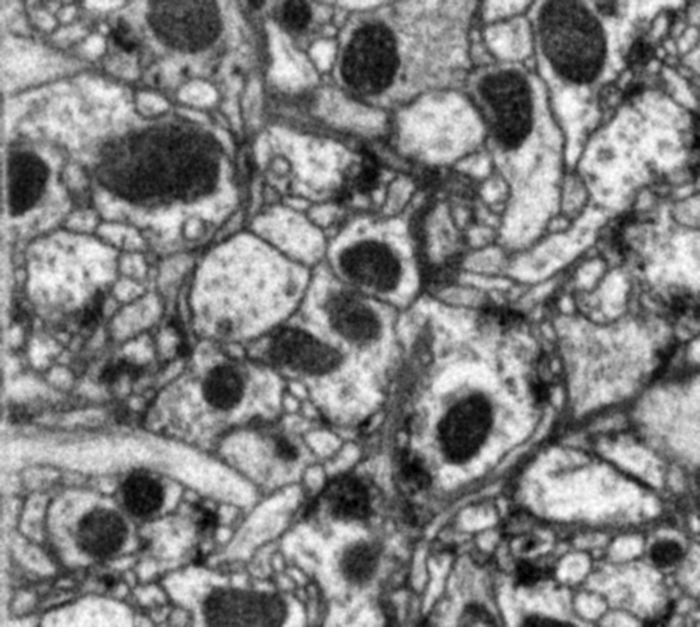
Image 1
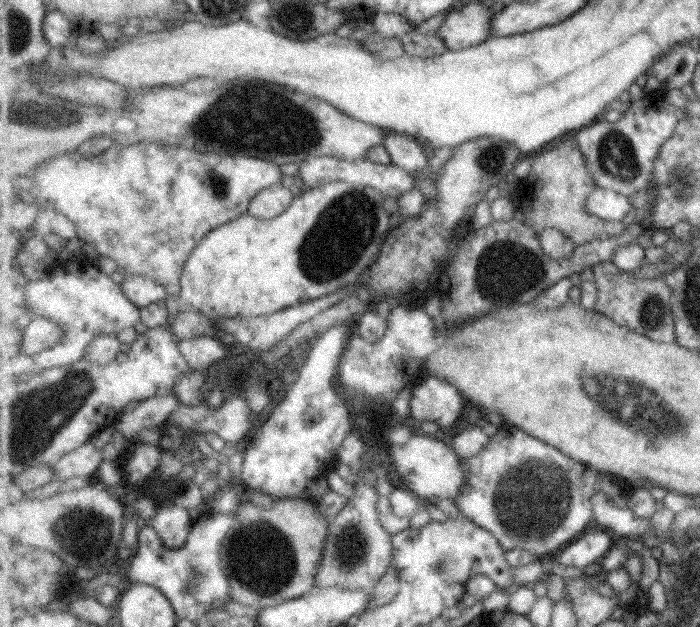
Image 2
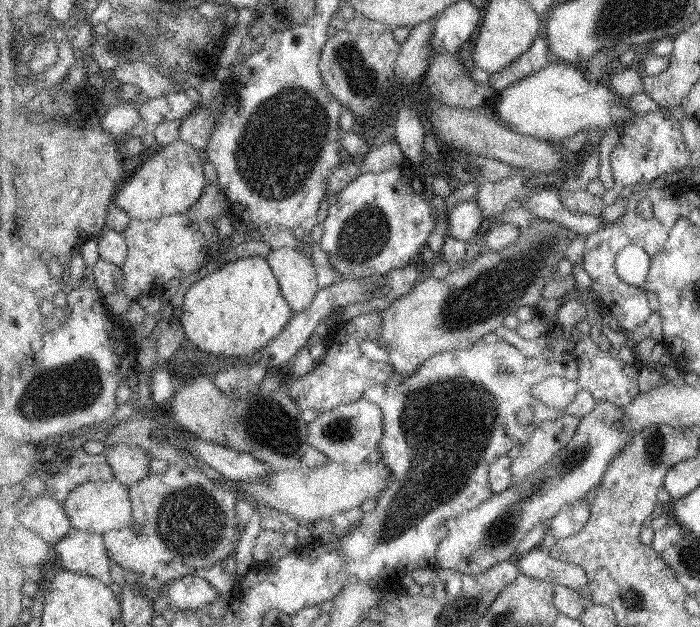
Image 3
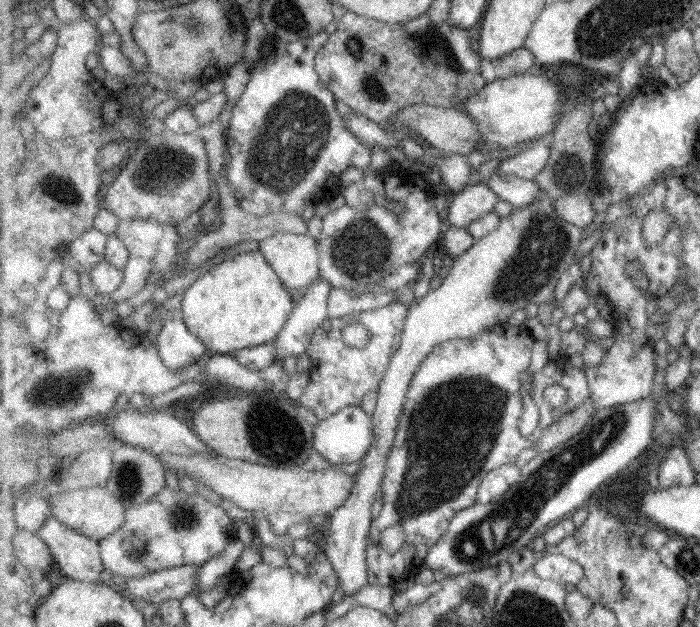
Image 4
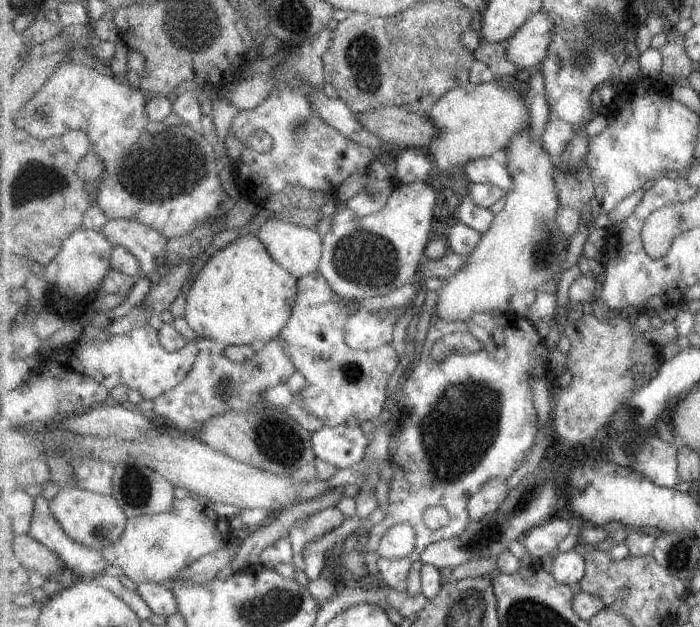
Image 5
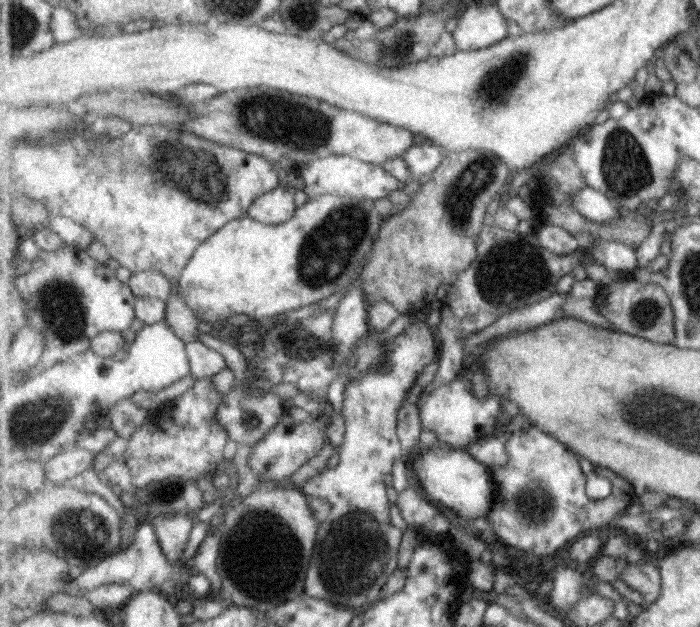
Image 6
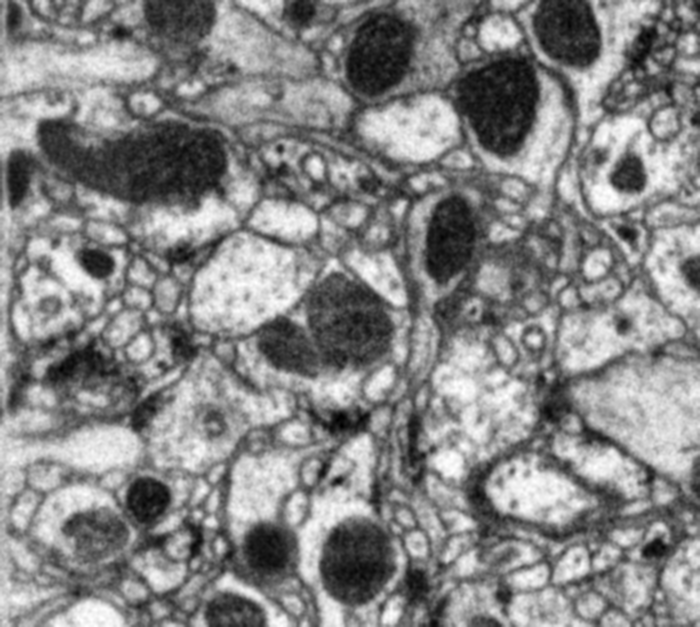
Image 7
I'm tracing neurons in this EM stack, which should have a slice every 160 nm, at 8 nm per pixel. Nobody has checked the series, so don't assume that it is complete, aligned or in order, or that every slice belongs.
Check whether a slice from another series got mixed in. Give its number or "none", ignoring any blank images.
none

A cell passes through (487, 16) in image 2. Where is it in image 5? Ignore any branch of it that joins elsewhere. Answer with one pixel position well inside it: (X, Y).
(529, 47)

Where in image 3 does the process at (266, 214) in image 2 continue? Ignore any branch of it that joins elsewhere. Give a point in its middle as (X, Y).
(297, 273)

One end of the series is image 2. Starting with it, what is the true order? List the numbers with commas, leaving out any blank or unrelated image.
2, 6, 7, 1, 5, 4, 3

